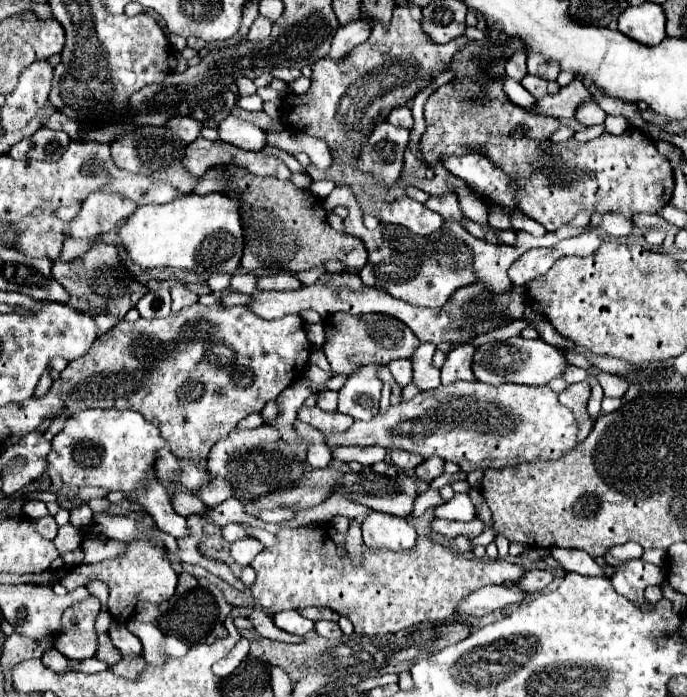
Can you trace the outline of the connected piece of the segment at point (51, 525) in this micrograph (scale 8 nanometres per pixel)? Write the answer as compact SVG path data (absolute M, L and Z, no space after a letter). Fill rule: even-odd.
M43 517L43 519L31 519L31 523L37 527L39 535L45 537L45 539L55 539L57 535L57 523L53 517Z

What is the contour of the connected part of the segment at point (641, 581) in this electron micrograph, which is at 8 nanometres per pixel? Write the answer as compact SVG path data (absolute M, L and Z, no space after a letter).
M633 559L629 563L619 563L611 577L611 583L617 593L621 593L627 599L631 599L633 603L641 603L641 605L649 605L643 595L645 587L663 583L663 581L665 581L663 569L657 565L651 565L651 563L643 563L641 559Z

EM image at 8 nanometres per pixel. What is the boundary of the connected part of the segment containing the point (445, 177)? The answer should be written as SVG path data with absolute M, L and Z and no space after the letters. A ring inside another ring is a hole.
M505 75L499 79L453 79L451 83L439 87L425 103L425 123L427 129L421 137L419 149L423 153L423 161L427 167L435 171L433 181L427 181L429 195L455 193L465 187L461 179L453 179L444 166L441 170L441 155L467 155L479 153L481 147L489 141L489 137L531 137L531 139L549 139L559 127L561 121L545 115L535 115L517 107L509 101L503 91Z

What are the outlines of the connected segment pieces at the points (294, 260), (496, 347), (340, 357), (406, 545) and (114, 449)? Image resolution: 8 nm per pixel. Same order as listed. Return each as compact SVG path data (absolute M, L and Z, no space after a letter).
M221 165L209 169L199 179L195 193L225 193L241 199L241 219L245 229L241 267L245 271L275 267L281 271L299 273L321 267L329 259L341 261L347 271L359 271L367 263L367 251L361 239L333 231L325 219L327 213L323 209L323 199L315 197L311 191L295 187L291 181L281 181L277 177L255 177L241 167Z
M523 337L485 343L477 349L473 359L475 377L489 385L501 385L501 383L521 383L521 385L533 385L533 387L547 385L551 379L561 377L567 365L569 363L563 349L553 347L543 339L523 339Z
M335 313L323 319L325 327L325 341L327 341L327 361L337 375L349 375L355 369L381 363L387 365L393 359L409 359L413 351L421 345L415 333L399 319L383 313L369 313L369 315L349 315L349 313Z
M373 511L363 521L363 541L371 549L407 551L415 547L417 533L407 519Z
M85 409L71 415L65 427L53 437L47 455L49 465L61 481L77 491L81 487L103 487L107 491L143 491L149 479L175 483L181 473L181 461L171 453L159 427L137 411Z

